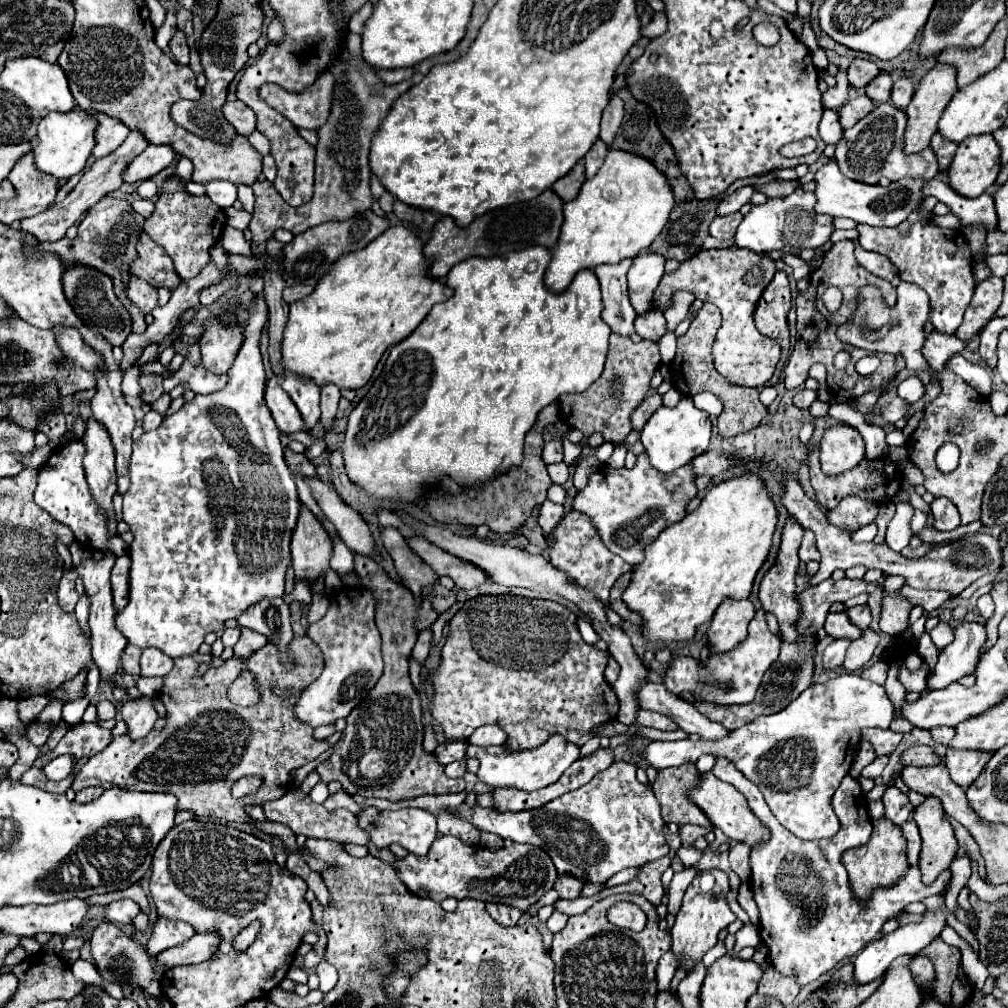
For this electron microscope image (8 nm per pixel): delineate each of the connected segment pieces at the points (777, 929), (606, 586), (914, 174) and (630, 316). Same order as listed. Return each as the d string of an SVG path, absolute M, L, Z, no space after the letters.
M717 758L717 764L711 772L719 780L735 786L747 798L751 812L755 812L759 822L771 832L767 842L751 846L749 886L759 908L759 936L769 952L769 962L781 976L795 978L799 986L817 980L847 956L863 950L879 934L885 920L905 910L907 904L921 902L927 896L939 896L949 886L949 870L945 870L931 886L925 886L921 882L919 868L909 868L895 886L887 890L875 890L873 900L867 906L861 906L857 900L853 900L849 878L845 866L841 864L841 854L847 848L867 844L873 824L867 798L857 780L851 776L841 780L831 800L831 806L841 822L839 832L831 840L801 840L779 824L779 820L767 808L759 788L751 784L739 770L735 770L727 758Z
M571 510L559 524L559 528L555 530L555 544L551 548L551 562L553 566L557 566L559 570L567 572L581 588L587 588L591 592L597 594L597 598L605 604L607 608L607 616L609 622L615 626L621 626L621 618L609 608L609 590L613 586L613 582L621 576L633 570L631 564L627 564L625 560L621 560L619 556L615 556L613 552L609 552L603 544L603 540L599 538L599 534L595 532L595 526L591 524L589 516L577 510Z
M891 102L877 106L863 120L859 120L853 128L843 132L843 140L837 144L835 160L845 176L863 184L879 184L885 176L891 182L903 178L923 178L931 180L937 174L937 160L931 148L925 148L919 154L903 154L903 132L905 132L907 116L905 112L893 108Z
M621 260L619 264L601 264L595 268L595 276L601 282L603 322L623 336L631 336L635 332L633 320L637 318L627 296L627 272L631 264L633 260Z

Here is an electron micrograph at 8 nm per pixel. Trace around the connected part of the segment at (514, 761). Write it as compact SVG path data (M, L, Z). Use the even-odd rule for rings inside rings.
M553 734L545 744L541 744L539 748L531 748L531 750L523 750L523 752L505 752L501 746L491 746L491 748L481 748L481 746L467 746L467 758L477 758L479 770L477 770L477 778L481 782L485 782L489 788L497 790L497 788L515 788L515 790L523 790L523 792L533 792L539 788L545 788L553 782L557 782L561 778L561 774L579 758L579 746L567 742L563 736Z

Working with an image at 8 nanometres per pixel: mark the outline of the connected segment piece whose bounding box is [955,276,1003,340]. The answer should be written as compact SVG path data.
M989 276L987 280L983 280L975 290L967 312L963 314L963 324L959 326L959 332L955 332L955 336L961 340L977 336L1001 306L1001 298L1003 298L1003 278Z

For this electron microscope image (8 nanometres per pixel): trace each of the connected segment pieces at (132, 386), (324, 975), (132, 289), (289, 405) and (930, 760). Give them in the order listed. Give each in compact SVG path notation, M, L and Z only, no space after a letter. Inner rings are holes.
M133 366L127 372L123 372L123 394L139 398L141 388L139 388L139 368Z
M323 960L323 962L315 968L315 972L317 972L319 980L321 980L321 986L319 986L319 990L321 990L321 992L329 992L329 990L337 984L335 966L331 966L329 962L325 962L325 960Z
M131 274L129 282L127 282L127 290L125 290L127 298L139 306L139 310L143 314L151 314L153 308L157 308L157 288L147 284L145 280L137 278Z
M277 376L267 378L265 404L267 404L267 408L269 408L269 412L271 412L279 430L283 430L283 432L301 432L303 418L299 416L299 410L295 408L291 398L279 386Z
M911 746L901 752L901 764L903 766L927 766L937 764L939 758L929 746Z

